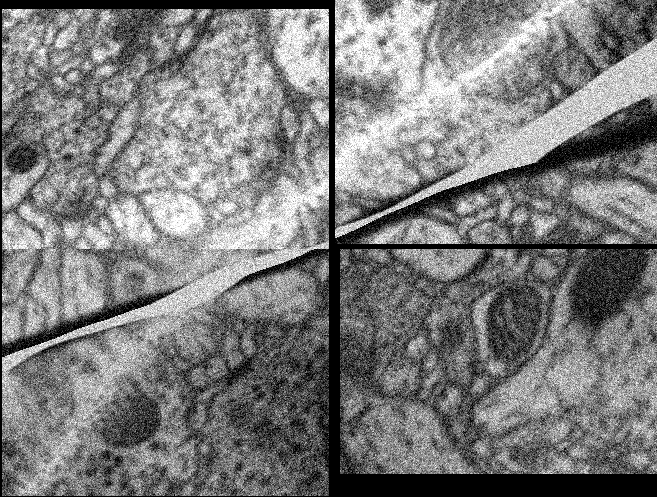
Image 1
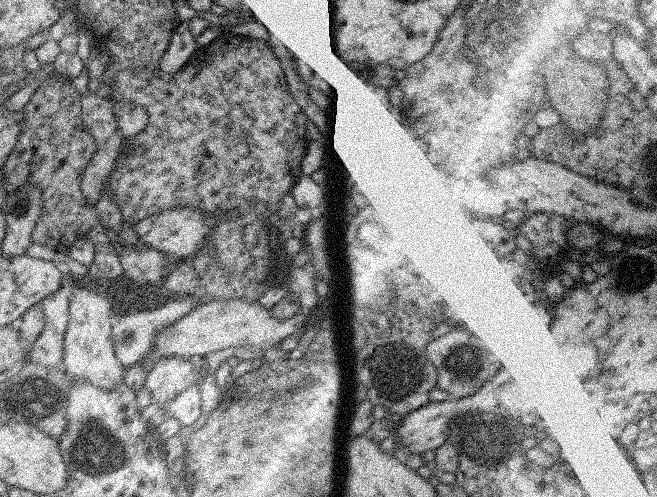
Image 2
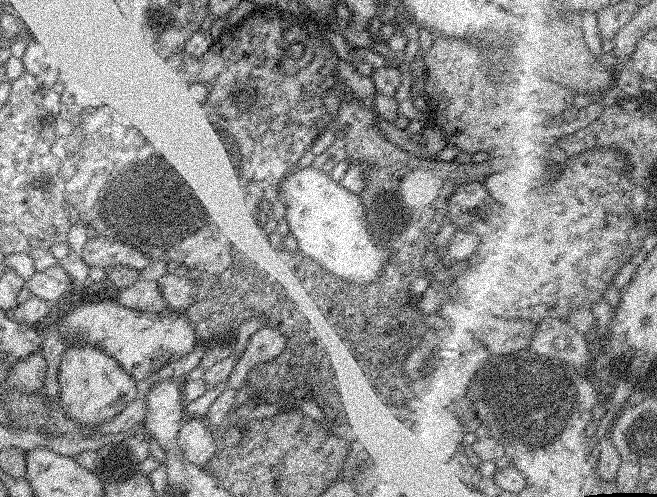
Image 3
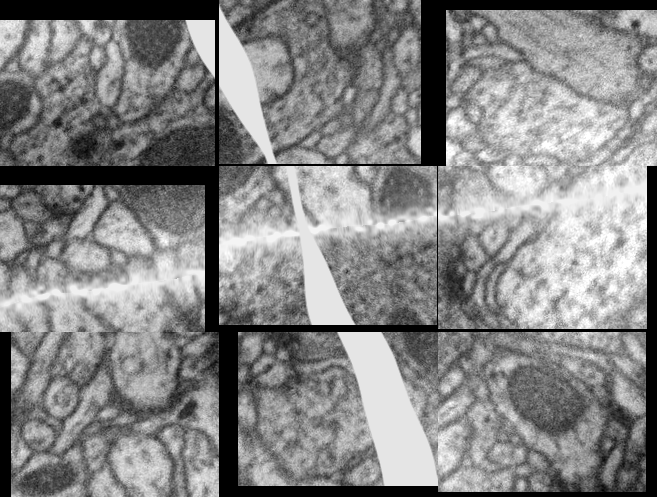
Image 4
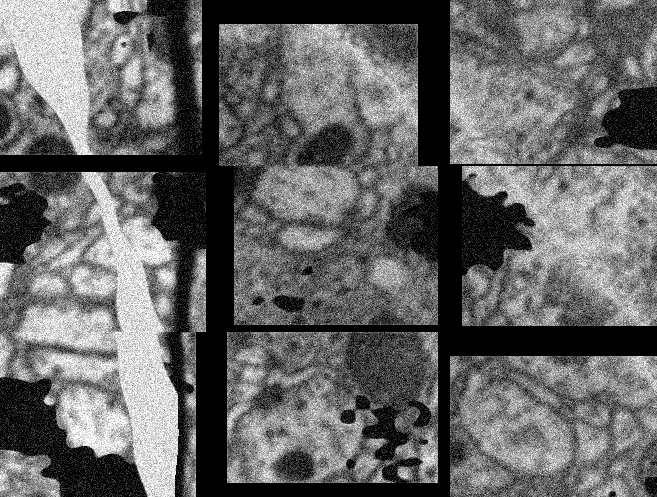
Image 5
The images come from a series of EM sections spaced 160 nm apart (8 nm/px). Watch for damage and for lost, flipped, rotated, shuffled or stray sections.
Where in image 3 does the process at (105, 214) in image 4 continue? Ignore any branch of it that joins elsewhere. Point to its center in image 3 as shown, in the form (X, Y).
(104, 253)

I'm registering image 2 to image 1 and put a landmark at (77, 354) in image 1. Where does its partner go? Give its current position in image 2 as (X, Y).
(69, 372)

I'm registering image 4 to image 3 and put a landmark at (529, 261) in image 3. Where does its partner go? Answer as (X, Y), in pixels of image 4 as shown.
(542, 280)

